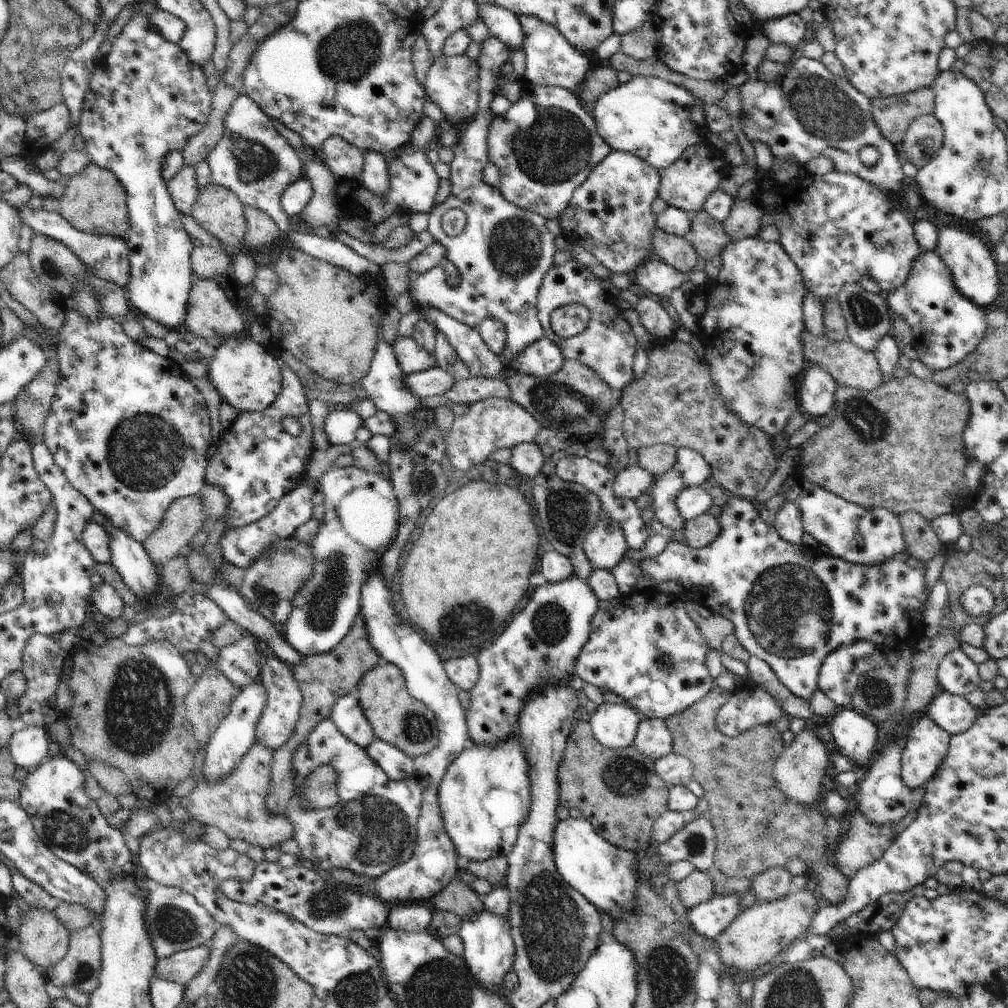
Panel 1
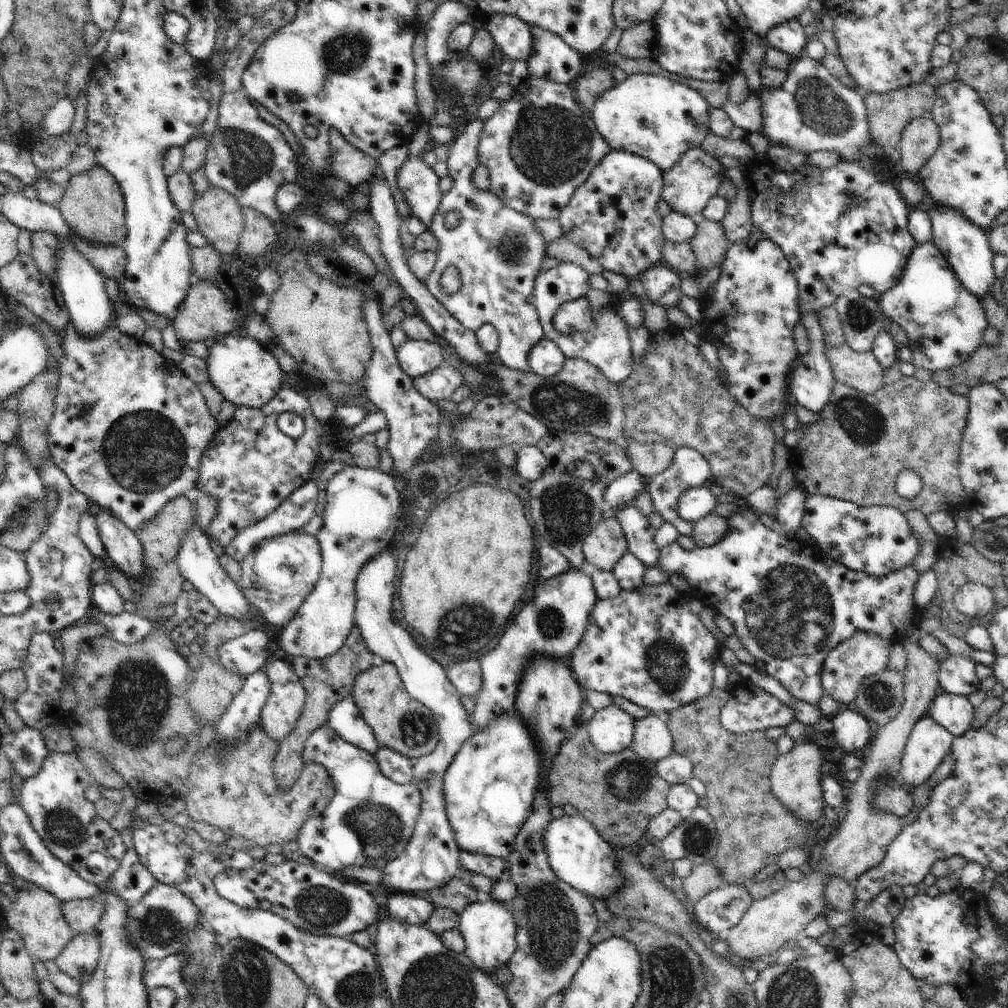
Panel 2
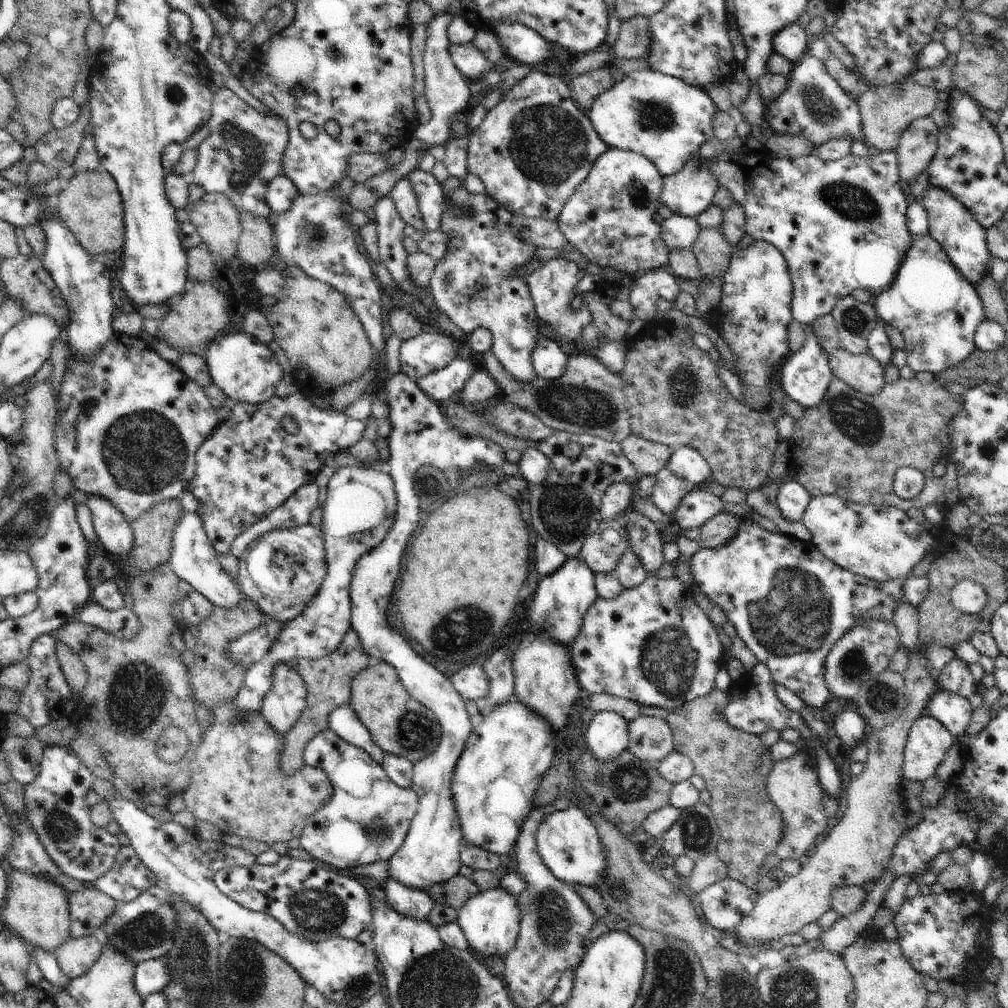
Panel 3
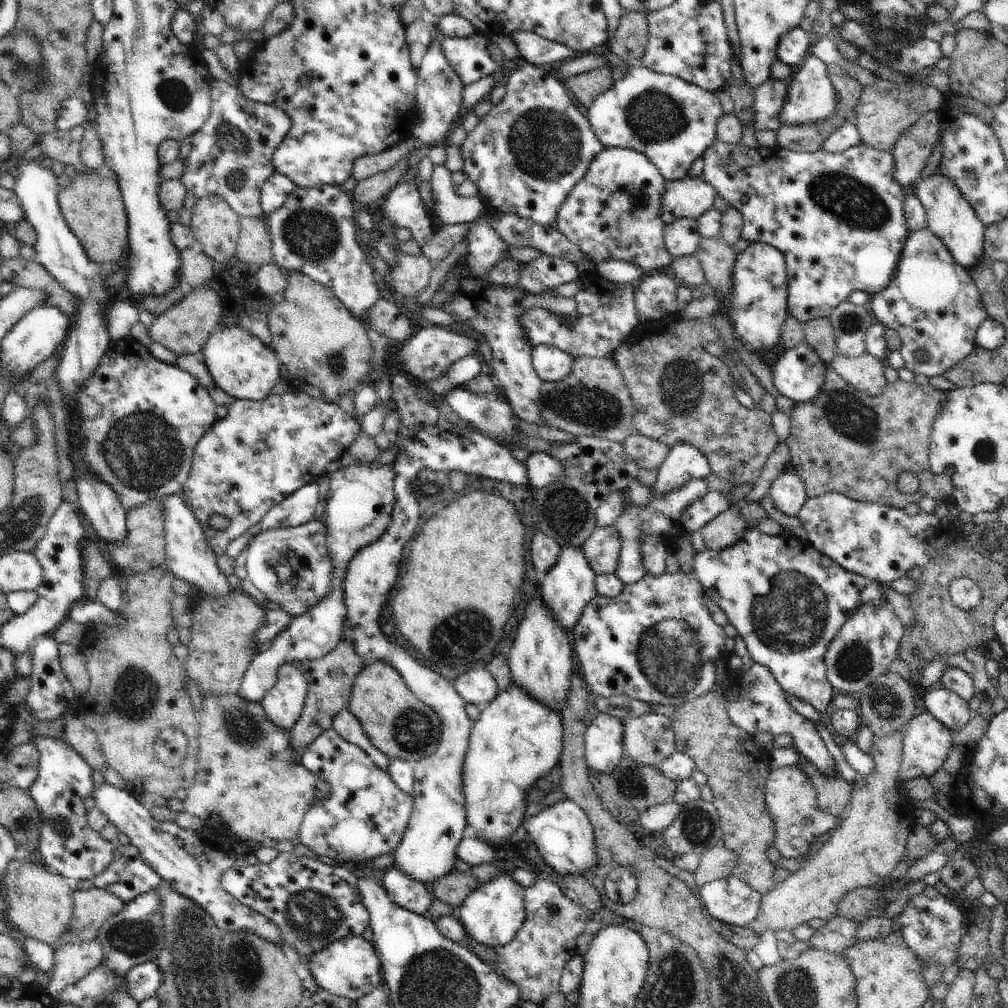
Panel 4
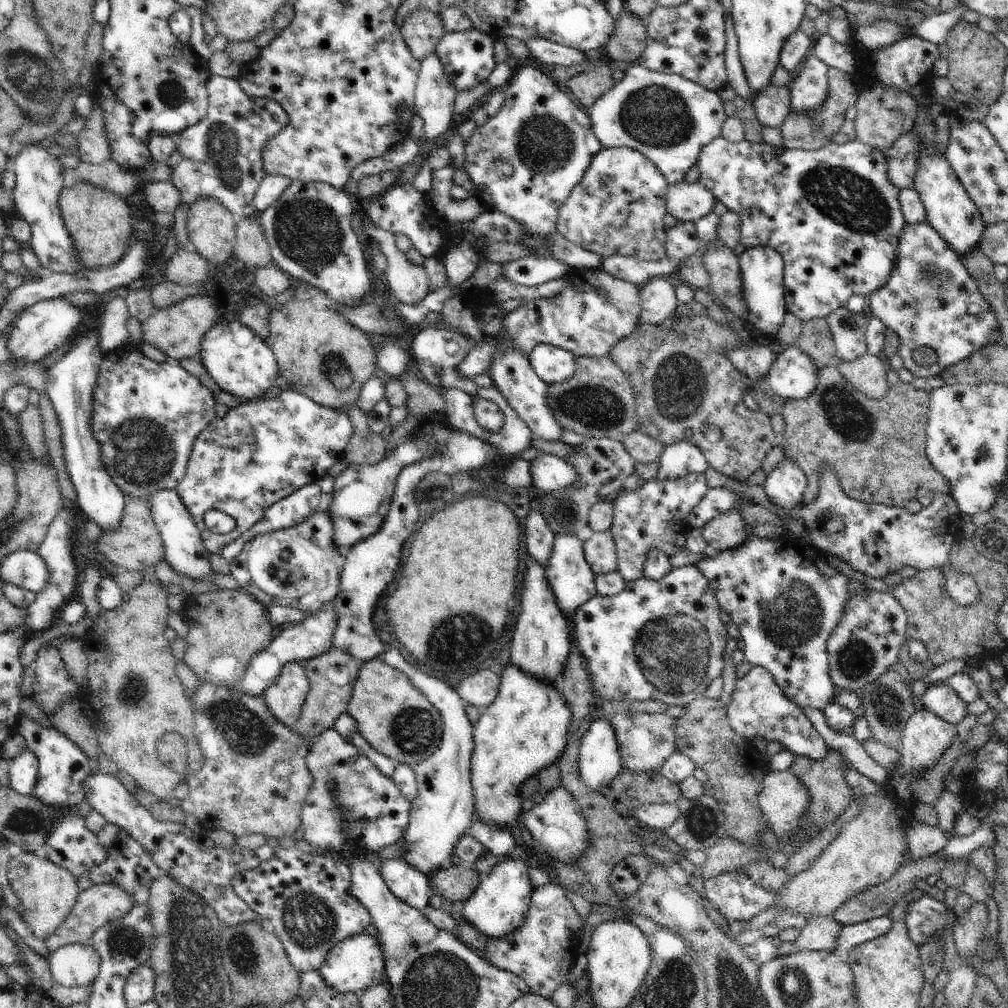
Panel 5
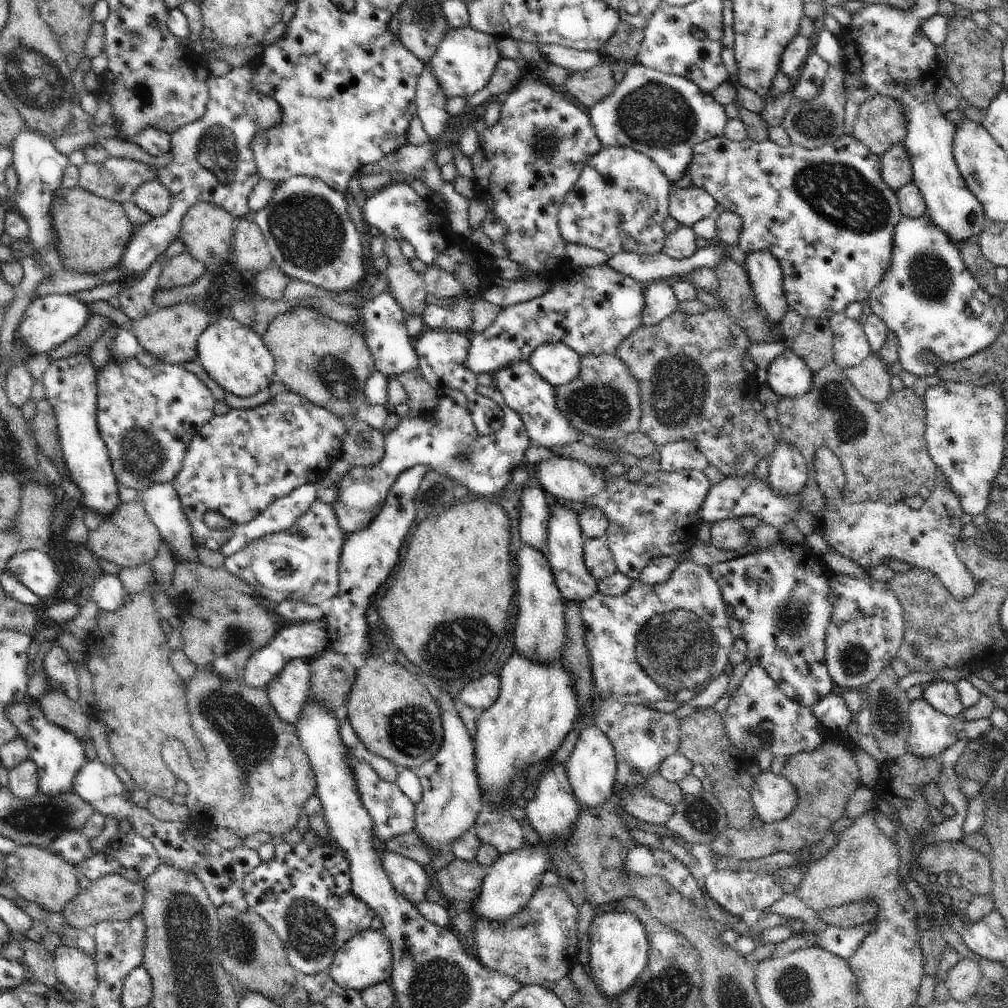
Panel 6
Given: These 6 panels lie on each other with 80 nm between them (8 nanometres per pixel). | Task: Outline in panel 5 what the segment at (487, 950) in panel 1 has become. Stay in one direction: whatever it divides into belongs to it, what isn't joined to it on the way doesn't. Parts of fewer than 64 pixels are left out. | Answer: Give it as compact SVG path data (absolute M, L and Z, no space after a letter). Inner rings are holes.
M501 859L490 874L484 877L472 896L465 902L460 921L468 922L488 939L508 937L518 930L528 910L533 886L529 882L532 866L520 860Z

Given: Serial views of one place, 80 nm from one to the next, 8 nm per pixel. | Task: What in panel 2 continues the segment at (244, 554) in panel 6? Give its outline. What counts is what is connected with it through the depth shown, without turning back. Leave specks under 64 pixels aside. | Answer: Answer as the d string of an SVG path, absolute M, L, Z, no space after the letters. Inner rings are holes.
M304 530L290 531L264 540L251 563L255 580L253 586L243 590L248 605L260 613L265 625L285 627L318 580L322 564L319 542Z

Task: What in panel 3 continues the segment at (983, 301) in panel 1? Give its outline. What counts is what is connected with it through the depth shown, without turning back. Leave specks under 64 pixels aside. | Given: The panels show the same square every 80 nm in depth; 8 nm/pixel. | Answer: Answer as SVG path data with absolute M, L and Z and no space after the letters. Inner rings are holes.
M929 186L924 198L920 200L927 212L929 235L940 243L950 262L974 287L988 274L991 254L987 247L986 229L970 214L970 211L948 191Z

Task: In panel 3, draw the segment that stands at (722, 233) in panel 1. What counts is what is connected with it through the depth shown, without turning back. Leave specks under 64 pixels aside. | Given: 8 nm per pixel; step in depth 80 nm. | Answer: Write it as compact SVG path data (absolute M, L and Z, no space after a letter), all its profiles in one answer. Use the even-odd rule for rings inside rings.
M702 227L691 249L696 255L702 275L722 276L727 270L732 245L716 227Z

